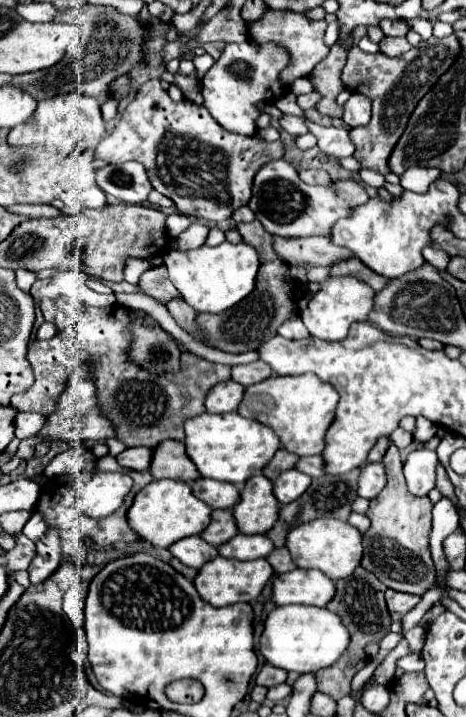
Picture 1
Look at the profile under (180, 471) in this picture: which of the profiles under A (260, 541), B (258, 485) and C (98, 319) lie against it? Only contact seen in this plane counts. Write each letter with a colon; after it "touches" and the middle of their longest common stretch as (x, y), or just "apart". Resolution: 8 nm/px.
A: apart
B: apart
C: touches (167, 439)

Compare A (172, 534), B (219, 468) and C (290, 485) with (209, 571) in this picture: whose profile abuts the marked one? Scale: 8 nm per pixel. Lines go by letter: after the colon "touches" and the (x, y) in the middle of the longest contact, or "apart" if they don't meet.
A: apart
B: apart
C: apart

